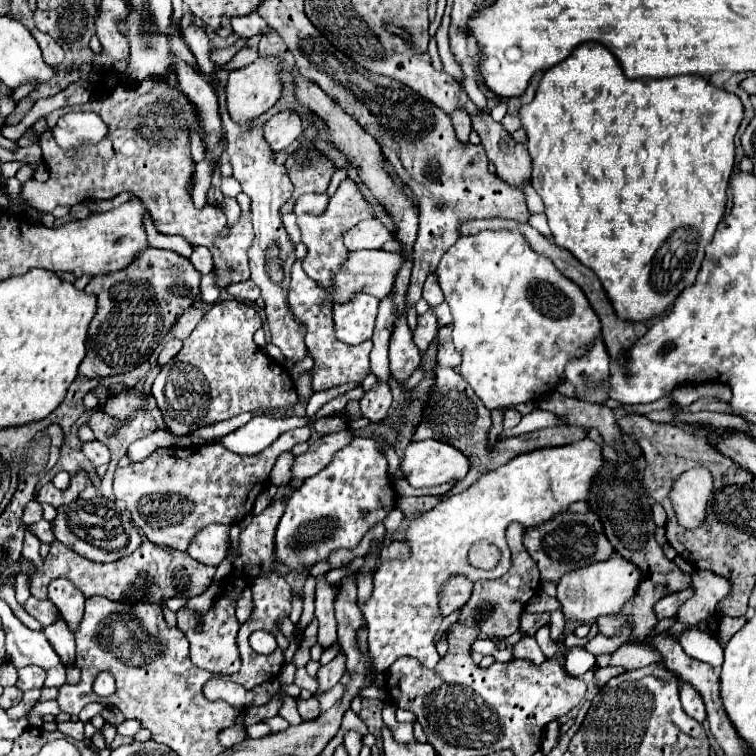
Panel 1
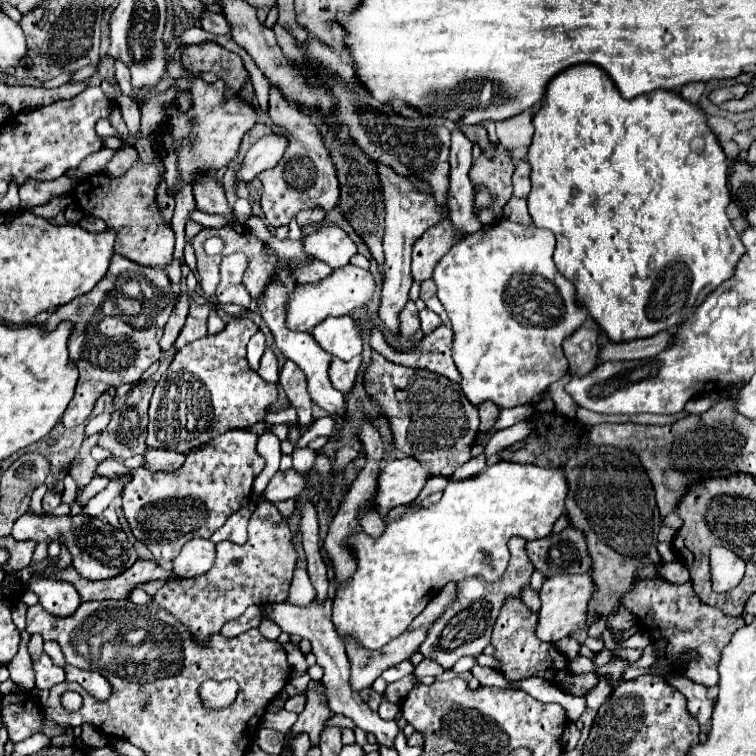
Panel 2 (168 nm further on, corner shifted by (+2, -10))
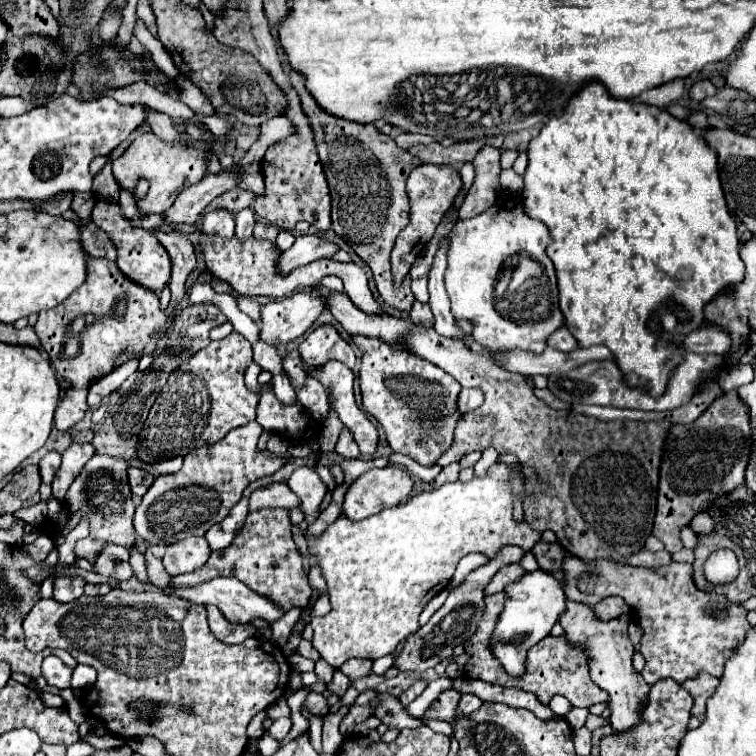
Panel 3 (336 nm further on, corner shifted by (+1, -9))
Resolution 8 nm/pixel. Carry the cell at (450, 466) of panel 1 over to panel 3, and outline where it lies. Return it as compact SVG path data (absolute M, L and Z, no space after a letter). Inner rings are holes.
M394 465L372 469L350 483L344 495L342 513L352 521L360 521L388 507L396 507L410 497L410 491L412 477L406 469Z

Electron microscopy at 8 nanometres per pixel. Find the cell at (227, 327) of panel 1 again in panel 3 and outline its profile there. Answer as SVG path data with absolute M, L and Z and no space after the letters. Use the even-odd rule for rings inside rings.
M240 333L210 345L192 355L168 377L156 403L152 405L144 431L140 433L136 455L144 463L162 461L160 457L186 455L192 449L218 443L228 431L256 419L258 395L244 387L244 371L252 363L252 345Z

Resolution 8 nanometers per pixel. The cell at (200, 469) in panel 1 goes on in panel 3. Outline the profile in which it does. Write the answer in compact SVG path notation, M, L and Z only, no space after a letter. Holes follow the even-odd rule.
M246 423L244 427L230 431L216 445L204 445L196 451L190 451L184 457L184 465L178 473L158 475L142 497L142 503L136 507L136 533L150 545L164 547L192 535L202 537L212 525L220 523L240 501L248 483L274 475L290 459L290 455L284 457L270 451L258 453L256 443L260 435L262 429L258 423Z

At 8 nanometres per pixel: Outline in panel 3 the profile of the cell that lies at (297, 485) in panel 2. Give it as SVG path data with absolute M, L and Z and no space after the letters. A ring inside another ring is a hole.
M272 483L272 485L256 489L250 495L250 507L248 507L248 511L258 511L258 509L264 509L264 507L292 509L298 503L300 501L296 499L296 495L290 491L288 485L284 485L284 483Z

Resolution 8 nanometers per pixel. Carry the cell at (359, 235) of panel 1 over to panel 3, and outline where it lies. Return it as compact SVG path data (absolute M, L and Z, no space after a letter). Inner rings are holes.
M300 235L296 237L294 245L286 251L282 251L278 259L278 271L288 275L288 271L294 271L296 267L308 265L310 261L332 257L338 251L338 247L330 241L324 241L314 235Z

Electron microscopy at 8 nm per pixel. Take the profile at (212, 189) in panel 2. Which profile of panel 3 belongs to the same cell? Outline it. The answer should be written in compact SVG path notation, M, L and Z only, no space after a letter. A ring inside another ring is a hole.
M226 209L206 213L202 221L202 233L220 235L222 239L230 239L234 235L234 217L228 215Z

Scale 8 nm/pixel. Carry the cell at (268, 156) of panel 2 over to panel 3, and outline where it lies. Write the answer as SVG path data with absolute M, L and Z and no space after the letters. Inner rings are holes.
M218 173L218 175L204 175L204 179L200 179L200 183L194 183L192 187L186 187L184 191L180 191L180 195L176 197L176 203L172 203L172 207L168 207L168 211L164 213L164 221L168 225L180 225L180 223L196 223L198 215L204 211L204 207L216 199L218 195L222 195L224 191L234 189L238 183L234 173Z

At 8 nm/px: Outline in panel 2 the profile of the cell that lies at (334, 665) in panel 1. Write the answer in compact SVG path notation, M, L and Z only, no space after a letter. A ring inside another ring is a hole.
M311 680L307 686L307 704L305 710L299 714L299 720L291 728L293 734L307 732L311 736L311 744L317 746L319 734L323 730L323 722L331 716L331 710L327 708L327 694L321 680Z

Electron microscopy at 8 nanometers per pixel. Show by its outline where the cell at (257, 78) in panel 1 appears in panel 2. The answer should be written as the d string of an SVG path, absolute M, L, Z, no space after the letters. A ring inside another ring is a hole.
M163 80L157 86L157 92L167 90L171 84L179 86L179 92L193 92L193 106L187 114L177 114L175 106L169 108L171 134L181 142L179 152L179 172L185 182L193 182L197 172L215 172L221 166L227 166L239 152L239 144L245 132L249 132L257 122L257 110L253 104L239 104L239 100L223 100L223 84L207 84L205 80ZM189 118L195 118L191 124Z

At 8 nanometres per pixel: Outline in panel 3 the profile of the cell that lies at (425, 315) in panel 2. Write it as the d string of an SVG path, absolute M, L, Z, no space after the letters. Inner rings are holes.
M414 301L414 307L410 309L410 321L416 325L432 325L432 311L426 303Z

